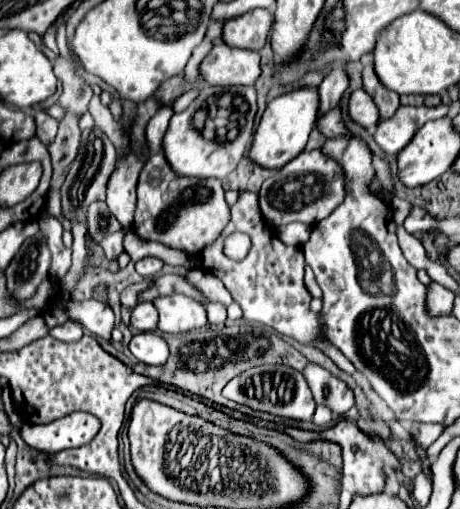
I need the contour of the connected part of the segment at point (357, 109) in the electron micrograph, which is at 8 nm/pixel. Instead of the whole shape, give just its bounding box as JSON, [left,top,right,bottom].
[349,88,379,128]

